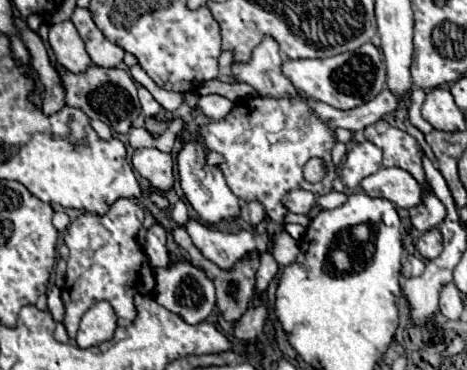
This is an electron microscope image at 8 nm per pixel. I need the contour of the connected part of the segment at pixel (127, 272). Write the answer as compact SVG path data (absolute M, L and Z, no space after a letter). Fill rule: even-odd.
M121 198L111 206L107 216L85 212L67 226L63 240L71 254L67 260L67 278L61 294L65 304L63 324L71 340L75 340L81 316L99 300L107 300L117 314L117 324L127 326L137 316L133 298L137 294L151 296L155 292L155 272L137 238L141 224L143 208L133 200Z

